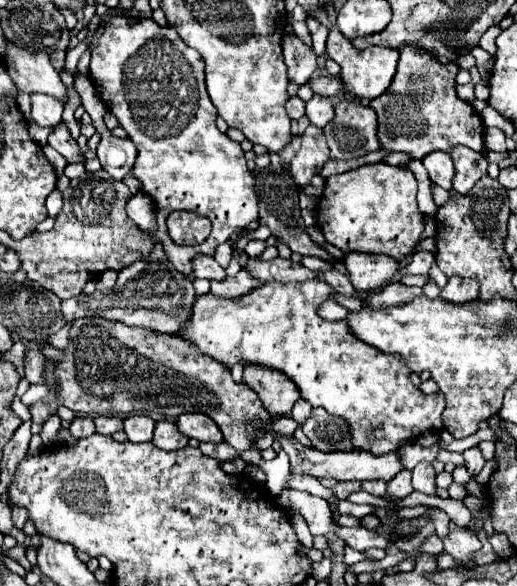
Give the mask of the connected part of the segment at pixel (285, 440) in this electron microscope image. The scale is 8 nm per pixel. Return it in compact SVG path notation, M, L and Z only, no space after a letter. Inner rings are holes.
M275 435L275 439L281 443L283 451L289 455L289 463L291 463L291 473L293 475L313 475L313 477L331 477L335 481L367 481L367 479L383 479L383 481L391 481L399 471L405 469L405 465L401 463L399 453L385 453L385 455L373 455L369 451L341 451L341 453L321 453L317 449L307 449L303 447L295 437L283 437L283 435Z

